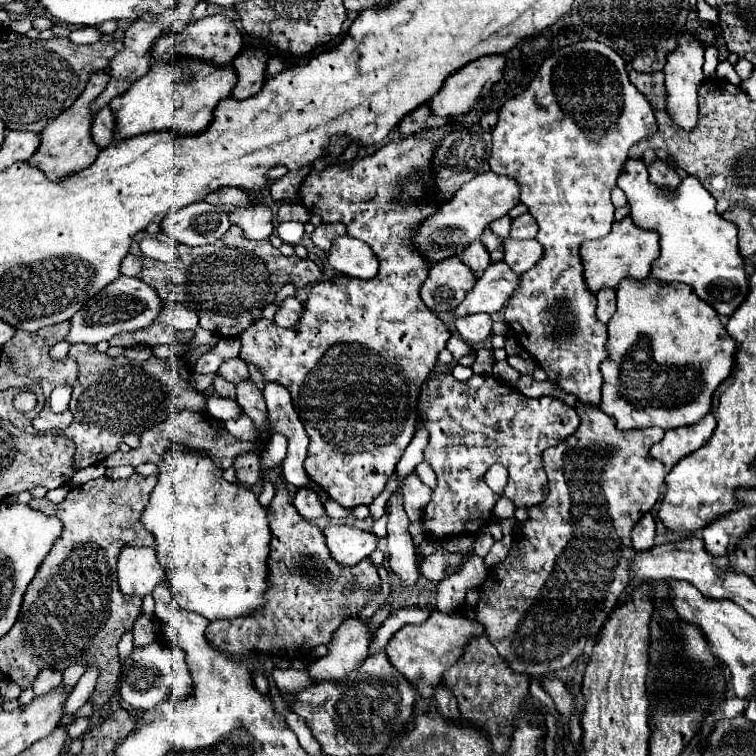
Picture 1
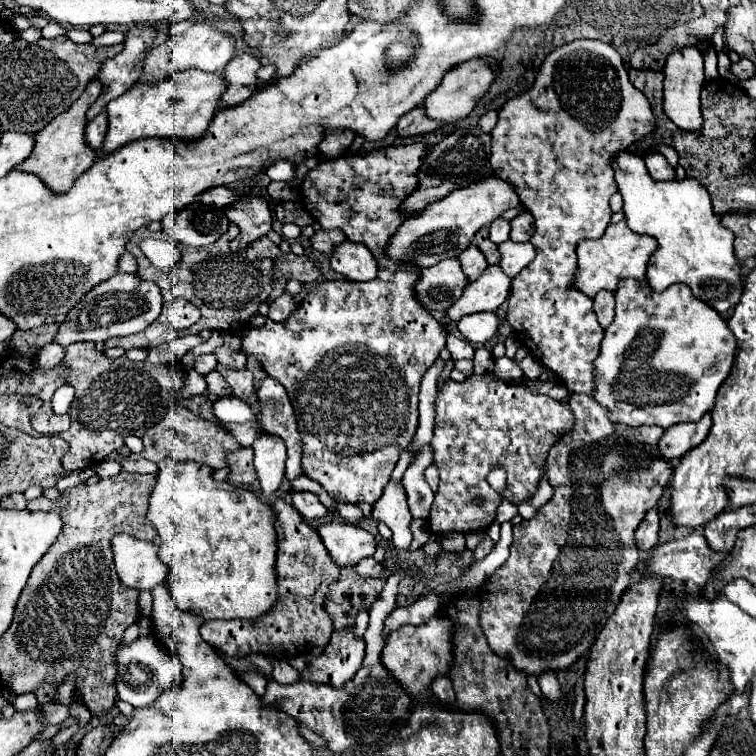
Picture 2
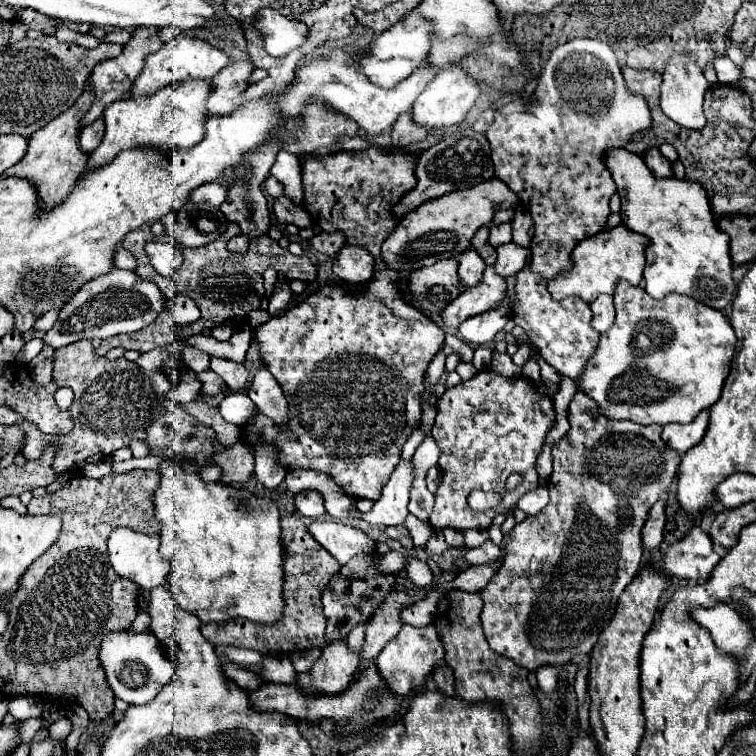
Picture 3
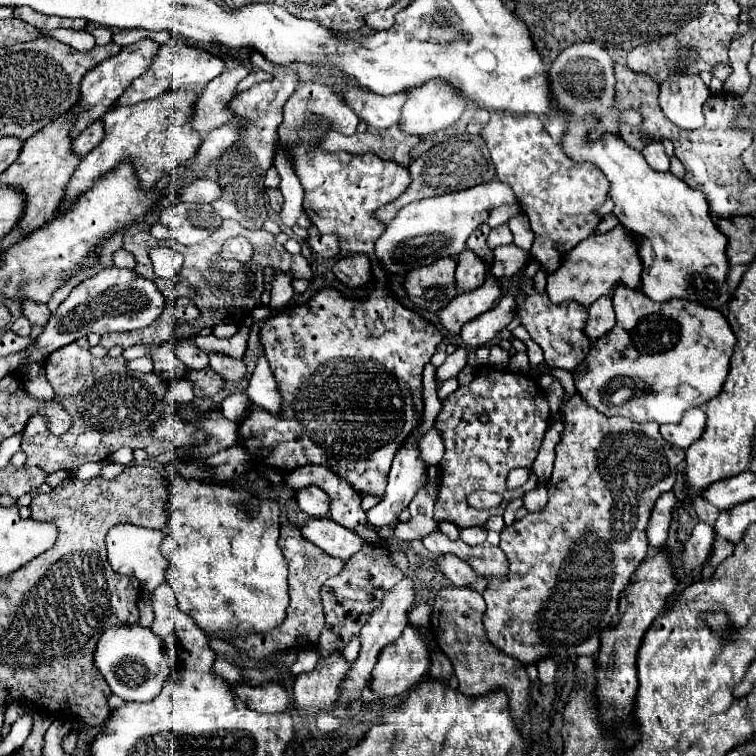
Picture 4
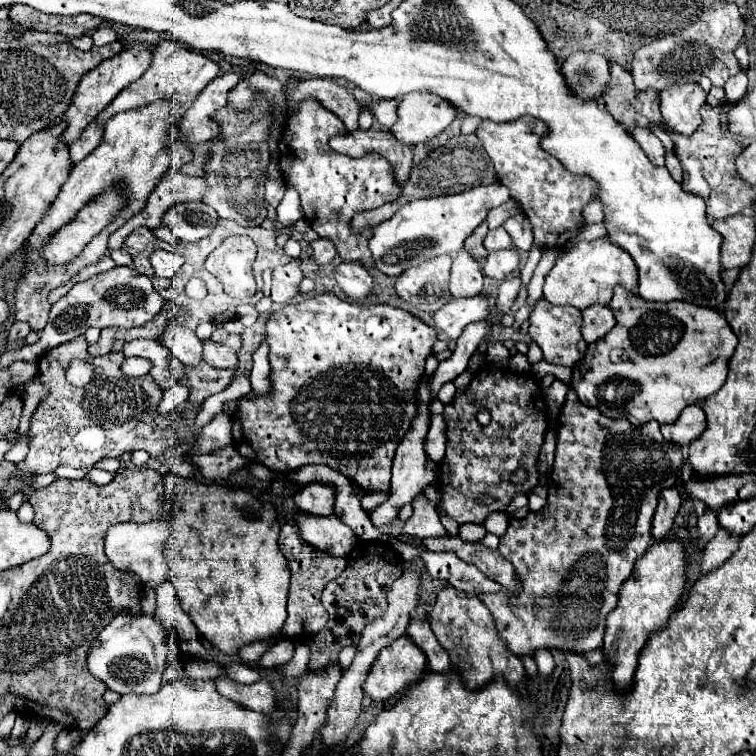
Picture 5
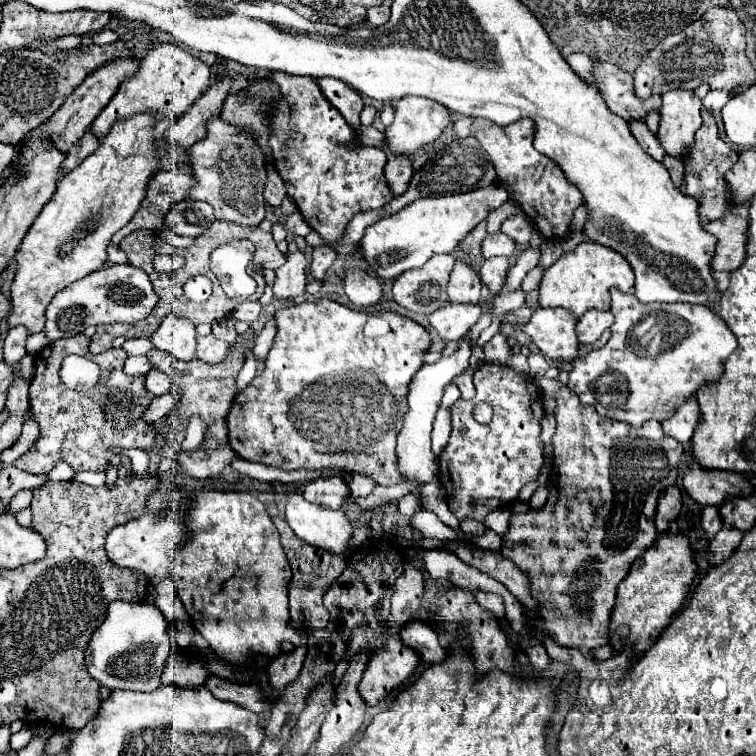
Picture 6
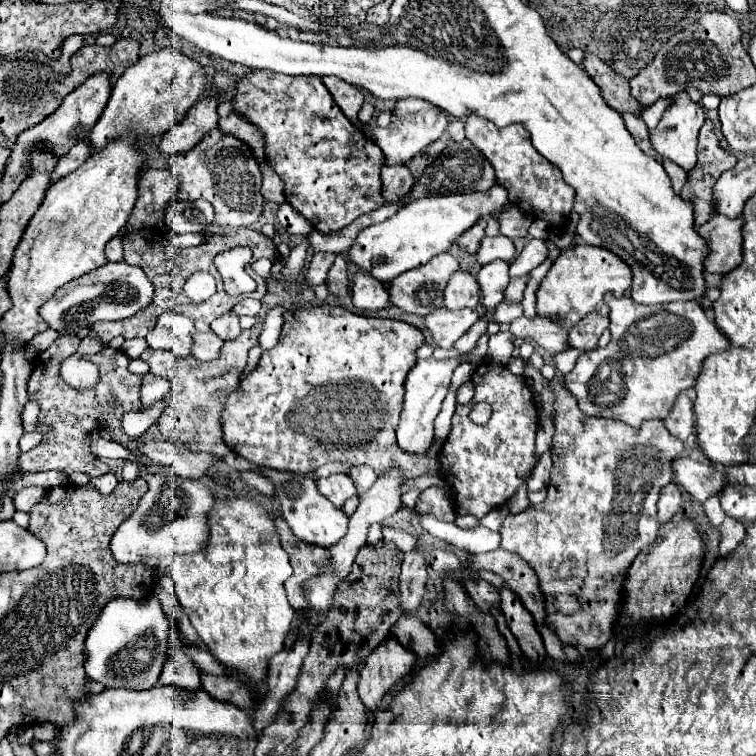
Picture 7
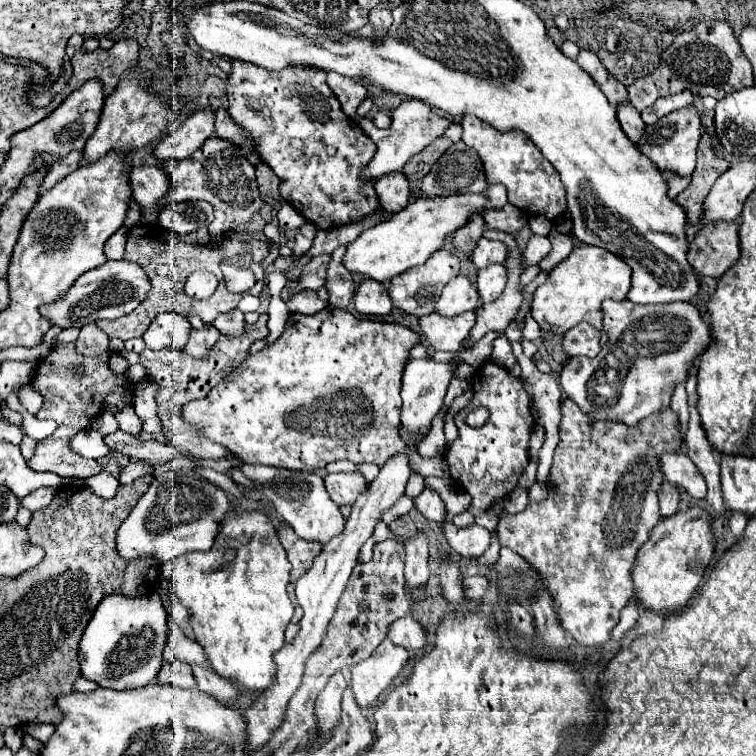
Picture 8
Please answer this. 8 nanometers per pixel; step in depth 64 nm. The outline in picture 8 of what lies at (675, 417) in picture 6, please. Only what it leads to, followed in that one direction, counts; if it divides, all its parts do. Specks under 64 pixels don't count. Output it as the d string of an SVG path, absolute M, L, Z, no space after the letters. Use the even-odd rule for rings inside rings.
M684 384L676 386L676 390L672 394L672 400L670 400L670 408L678 414L678 418L680 418L680 432L684 436L684 430L686 430L686 424L688 424L688 404L686 404Z

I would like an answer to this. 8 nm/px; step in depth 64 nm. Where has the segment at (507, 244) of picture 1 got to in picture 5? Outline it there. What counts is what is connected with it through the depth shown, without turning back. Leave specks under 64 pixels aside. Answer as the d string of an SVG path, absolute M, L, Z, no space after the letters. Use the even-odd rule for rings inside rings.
M502 250L496 254L488 254L484 266L482 266L482 274L500 282L504 280L510 272L514 272L518 268L518 252L516 250Z

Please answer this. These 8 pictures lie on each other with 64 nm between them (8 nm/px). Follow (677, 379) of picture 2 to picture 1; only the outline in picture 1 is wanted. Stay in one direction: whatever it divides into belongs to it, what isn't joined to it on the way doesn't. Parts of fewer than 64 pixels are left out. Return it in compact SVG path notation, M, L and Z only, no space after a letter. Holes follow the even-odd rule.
M652 276L646 280L626 278L616 288L616 300L618 308L608 322L608 358L600 364L600 410L616 420L618 430L650 426L672 430L702 420L710 412L714 390L722 380L728 378L736 354L736 342L722 326L716 310L696 298L694 290L688 284L662 284L656 282Z

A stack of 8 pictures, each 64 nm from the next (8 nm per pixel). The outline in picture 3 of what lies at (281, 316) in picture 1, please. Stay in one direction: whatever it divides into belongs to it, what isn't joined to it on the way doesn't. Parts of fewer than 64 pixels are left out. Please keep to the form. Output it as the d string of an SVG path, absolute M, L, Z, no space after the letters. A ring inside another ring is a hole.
M288 282L280 284L280 286L276 288L276 292L272 294L272 298L270 298L270 304L268 304L268 314L270 314L270 316L278 316L282 310L286 310L286 308L288 308L290 298L292 298L292 290L290 290Z

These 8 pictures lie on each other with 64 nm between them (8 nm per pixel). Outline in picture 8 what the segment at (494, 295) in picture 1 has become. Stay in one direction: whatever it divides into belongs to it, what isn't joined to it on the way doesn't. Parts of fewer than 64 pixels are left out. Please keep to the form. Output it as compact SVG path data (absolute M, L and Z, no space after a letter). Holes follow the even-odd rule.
M432 312L420 318L420 328L434 350L456 352L460 350L462 342L468 338L474 322L476 322L474 312L464 312L464 314L458 314L456 318L444 318Z

